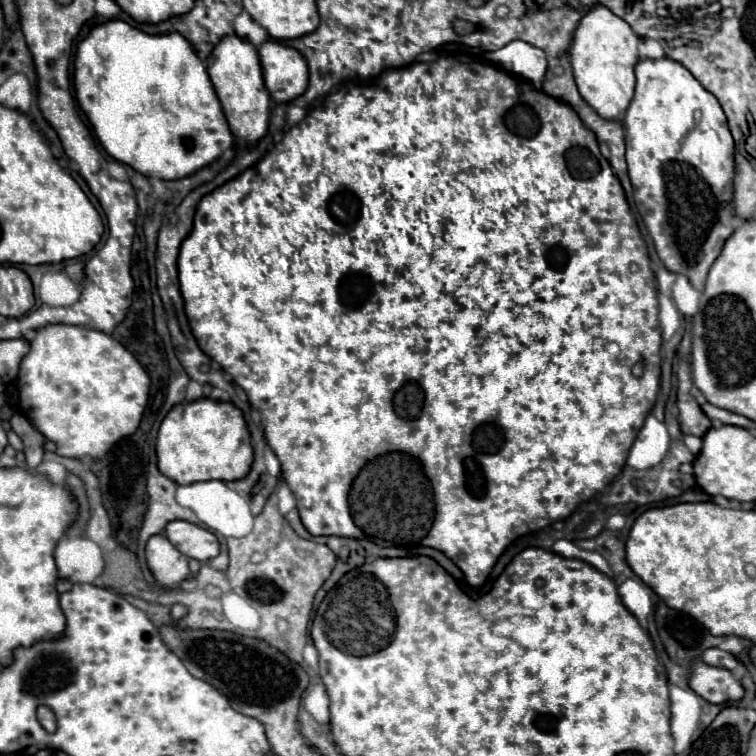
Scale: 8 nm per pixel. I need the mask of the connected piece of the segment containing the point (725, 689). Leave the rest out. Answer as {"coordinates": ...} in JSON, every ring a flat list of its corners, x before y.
{"coordinates":[[704,662,694,664,690,674,690,688,712,704,736,702,744,696,744,688,732,672,724,668,712,668]]}

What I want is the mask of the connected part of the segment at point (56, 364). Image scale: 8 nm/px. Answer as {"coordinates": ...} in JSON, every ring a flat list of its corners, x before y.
{"coordinates":[[48,324,38,330,30,342,28,356,20,364,16,384,20,390,20,410,36,430,56,442,56,452,68,458,84,458,86,454,102,458,120,438,130,436,140,424,150,390,148,374,118,340,100,330,68,324]]}

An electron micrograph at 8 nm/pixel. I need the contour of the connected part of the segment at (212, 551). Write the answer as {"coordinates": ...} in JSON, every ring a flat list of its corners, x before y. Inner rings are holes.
{"coordinates":[[172,520,166,526,164,534,188,558,196,558,200,562,206,562,206,560,212,560,214,556,220,554,218,538,210,530,196,526,192,522]]}

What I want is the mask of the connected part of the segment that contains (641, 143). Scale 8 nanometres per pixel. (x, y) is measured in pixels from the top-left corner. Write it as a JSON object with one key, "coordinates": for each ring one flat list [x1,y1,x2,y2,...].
{"coordinates":[[642,58,636,62,636,92,622,118,626,128,626,162,634,186,634,200,654,240,656,252,670,272,684,274,696,290,704,290,708,268,724,240,734,232,732,172,734,140,726,116,716,100,680,62,672,58]]}

